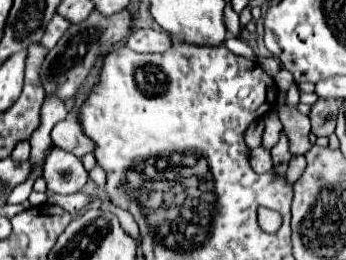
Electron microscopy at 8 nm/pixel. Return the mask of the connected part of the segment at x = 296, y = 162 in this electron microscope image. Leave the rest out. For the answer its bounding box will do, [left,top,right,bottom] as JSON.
[286,155,307,183]

